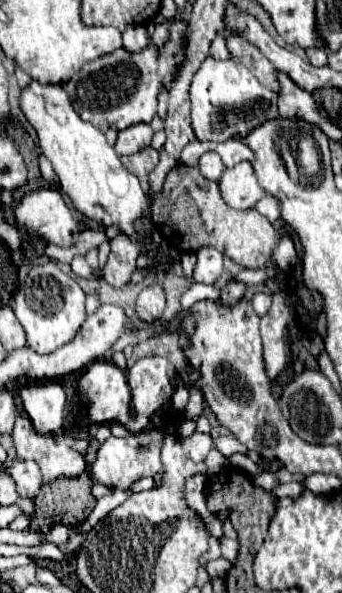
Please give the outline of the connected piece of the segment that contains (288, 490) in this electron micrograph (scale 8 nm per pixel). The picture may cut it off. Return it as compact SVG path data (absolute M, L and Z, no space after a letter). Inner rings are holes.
M289 482L289 484L279 484L279 486L273 488L271 492L273 492L275 498L283 498L283 496L295 498L297 494L301 494L301 490L303 490L303 486L301 486L299 482Z

